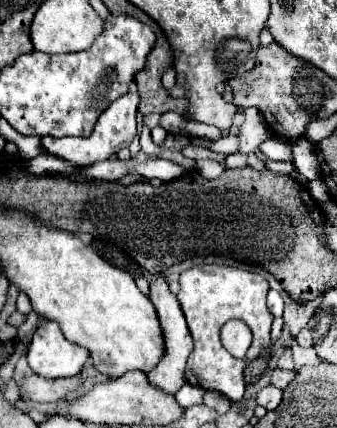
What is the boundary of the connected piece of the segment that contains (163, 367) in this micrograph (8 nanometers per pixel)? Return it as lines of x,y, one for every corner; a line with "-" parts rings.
162,275
150,285
150,301
156,309
160,329
162,329
162,337
164,337
164,359
160,359
160,363
154,369
150,369
146,373
146,377
148,377
150,385
154,385
156,389
160,389
168,395
176,395
176,391
186,383
184,381
184,365
186,365
188,355
192,353
192,335
188,331
188,325
186,325
186,319
184,319
182,309
178,305
178,299
176,299
174,293
170,293
168,283

